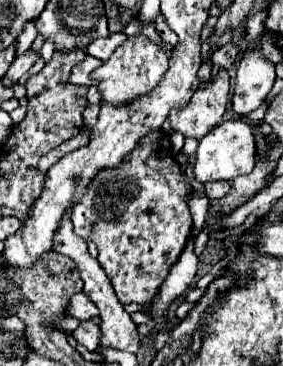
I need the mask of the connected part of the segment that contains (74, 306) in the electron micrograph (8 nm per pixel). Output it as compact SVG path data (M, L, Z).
M84 293L74 295L68 303L68 309L70 309L70 315L80 321L86 321L86 319L92 319L98 315L98 309L94 309L94 303L88 301L88 297Z

